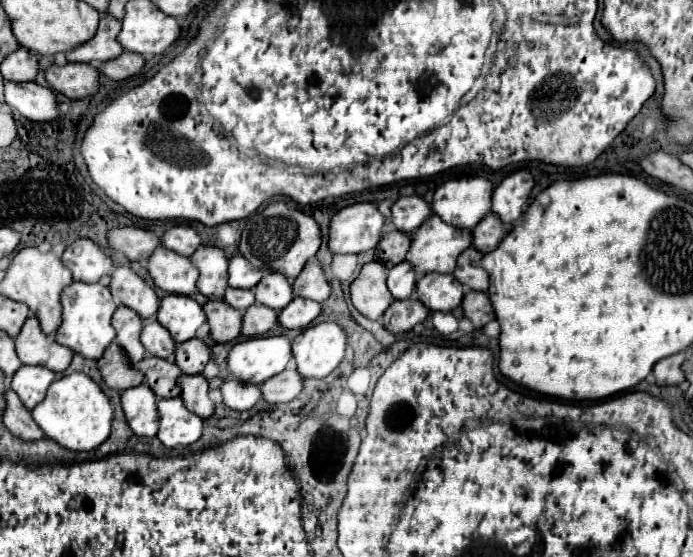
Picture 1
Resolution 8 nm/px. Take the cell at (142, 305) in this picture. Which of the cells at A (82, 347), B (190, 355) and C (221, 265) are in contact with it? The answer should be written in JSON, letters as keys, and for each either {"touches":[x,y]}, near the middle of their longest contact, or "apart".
{"A":{"touches":[112,295]},"B":"apart","C":"apart"}

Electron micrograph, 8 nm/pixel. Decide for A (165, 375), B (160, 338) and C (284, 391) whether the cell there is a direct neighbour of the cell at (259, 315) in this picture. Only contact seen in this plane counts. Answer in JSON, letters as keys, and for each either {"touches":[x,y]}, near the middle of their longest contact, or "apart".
{"A":"apart","B":"apart","C":"apart"}

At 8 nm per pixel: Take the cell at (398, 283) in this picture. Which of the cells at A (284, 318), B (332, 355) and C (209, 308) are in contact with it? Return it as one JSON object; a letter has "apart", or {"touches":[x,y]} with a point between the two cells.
{"A":"apart","B":"apart","C":"apart"}

